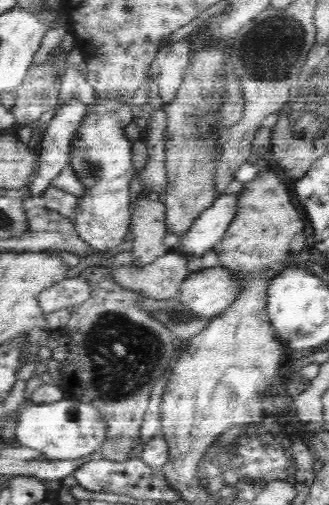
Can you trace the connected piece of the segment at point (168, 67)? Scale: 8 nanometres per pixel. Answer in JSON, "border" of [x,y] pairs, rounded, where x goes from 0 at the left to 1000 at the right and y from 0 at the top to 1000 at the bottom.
{"border":[[[562,77],[520,85],[474,105],[453,156],[480,172],[480,186],[498,206],[529,198],[571,143],[571,127],[574,85]]]}

